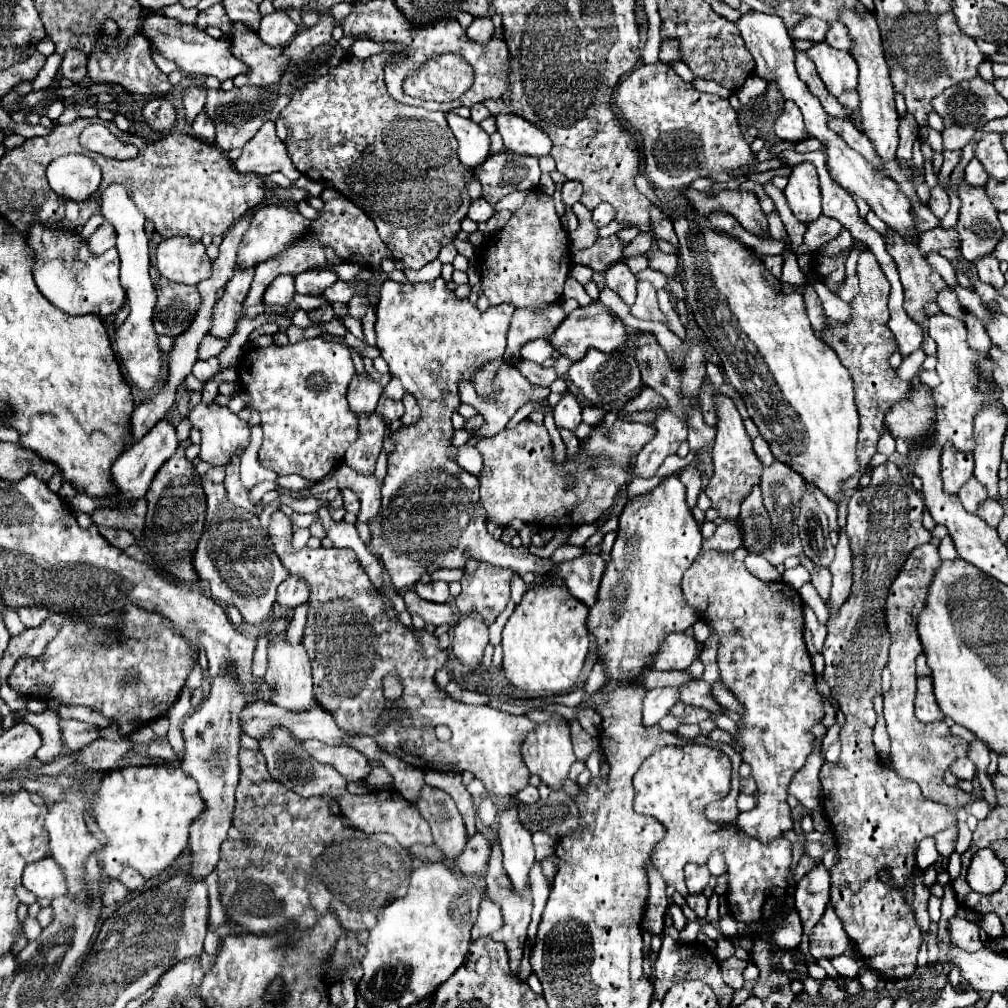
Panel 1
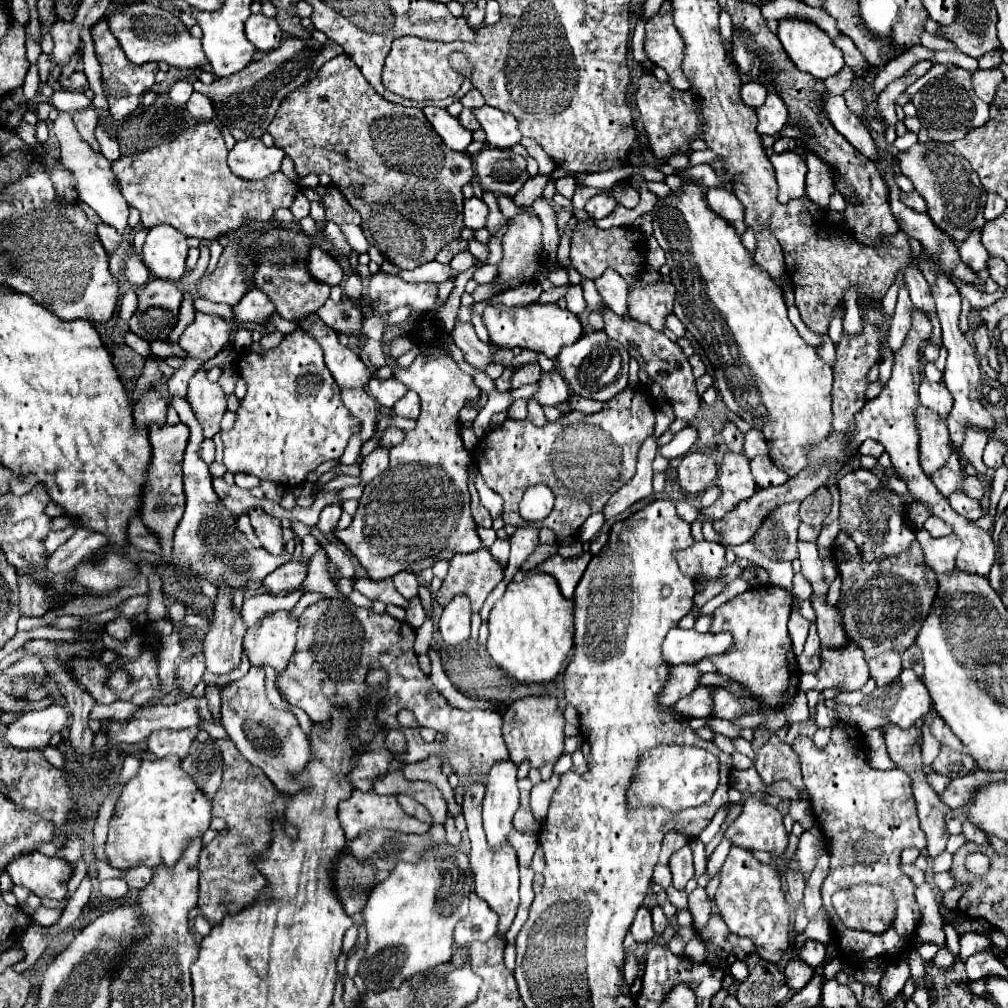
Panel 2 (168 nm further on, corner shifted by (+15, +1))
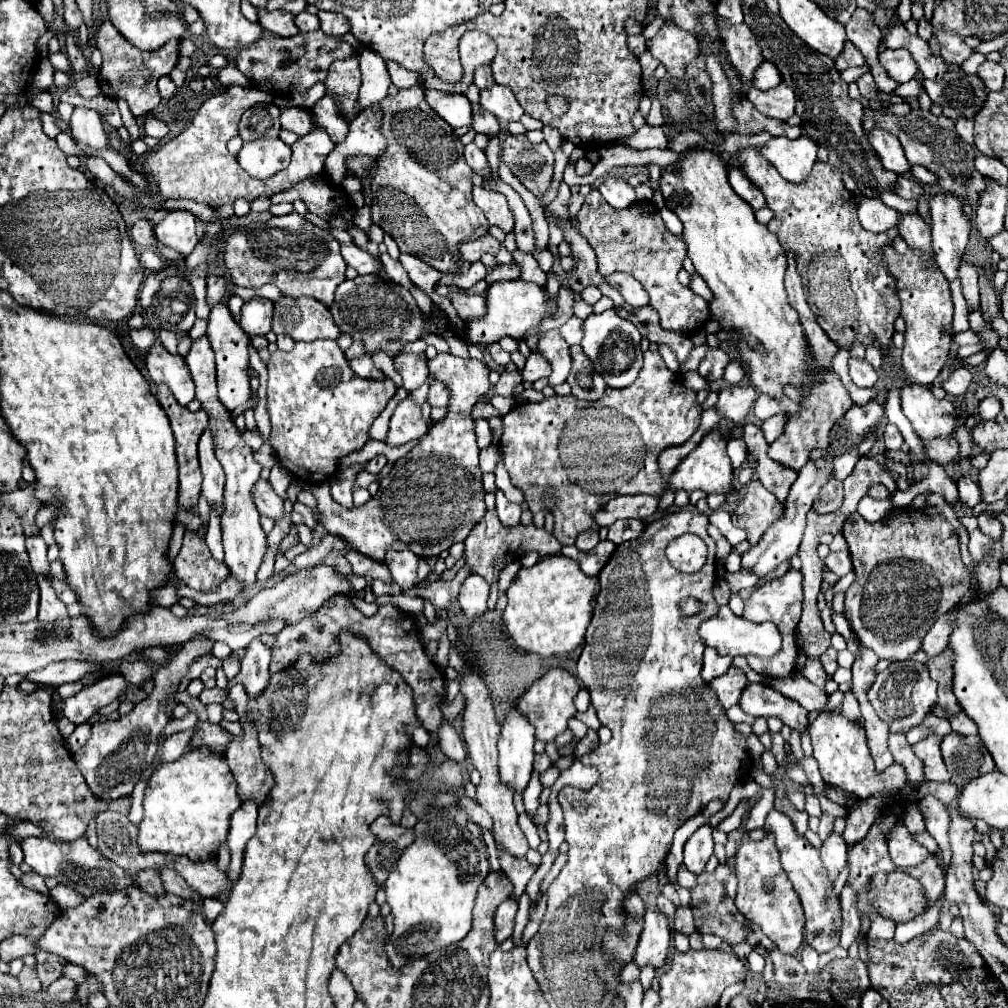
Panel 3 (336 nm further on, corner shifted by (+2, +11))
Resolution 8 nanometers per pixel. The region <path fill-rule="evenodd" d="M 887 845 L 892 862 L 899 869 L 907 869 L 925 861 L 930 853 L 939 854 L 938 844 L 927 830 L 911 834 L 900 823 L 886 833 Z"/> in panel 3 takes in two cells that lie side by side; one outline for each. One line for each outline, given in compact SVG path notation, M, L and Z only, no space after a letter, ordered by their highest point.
M902 823L895 825L886 837L891 860L899 869L918 865L930 855Z
M925 830L924 833L914 834L914 838L922 845L922 847L929 850L930 853L939 854L938 844L927 830Z

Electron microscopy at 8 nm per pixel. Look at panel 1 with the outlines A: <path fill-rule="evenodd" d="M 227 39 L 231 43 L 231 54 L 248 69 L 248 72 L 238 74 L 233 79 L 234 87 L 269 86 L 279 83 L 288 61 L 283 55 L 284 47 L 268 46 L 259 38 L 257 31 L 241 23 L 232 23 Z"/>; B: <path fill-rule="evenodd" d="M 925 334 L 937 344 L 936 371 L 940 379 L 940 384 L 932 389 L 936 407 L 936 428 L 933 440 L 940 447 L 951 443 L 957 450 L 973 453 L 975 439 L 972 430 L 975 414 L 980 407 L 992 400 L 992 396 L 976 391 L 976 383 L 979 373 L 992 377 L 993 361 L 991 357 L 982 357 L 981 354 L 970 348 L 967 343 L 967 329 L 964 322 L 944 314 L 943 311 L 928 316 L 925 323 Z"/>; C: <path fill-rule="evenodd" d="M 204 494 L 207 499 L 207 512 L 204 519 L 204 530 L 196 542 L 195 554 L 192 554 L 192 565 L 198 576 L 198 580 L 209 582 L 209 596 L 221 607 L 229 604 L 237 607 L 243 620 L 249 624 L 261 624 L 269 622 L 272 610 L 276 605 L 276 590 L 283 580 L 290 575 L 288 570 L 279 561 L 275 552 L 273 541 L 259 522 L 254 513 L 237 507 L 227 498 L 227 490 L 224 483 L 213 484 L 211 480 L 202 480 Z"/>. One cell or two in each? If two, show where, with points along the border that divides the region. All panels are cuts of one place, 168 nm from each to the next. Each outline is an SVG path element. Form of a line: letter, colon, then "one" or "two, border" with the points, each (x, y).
A: one
B: one
C: one

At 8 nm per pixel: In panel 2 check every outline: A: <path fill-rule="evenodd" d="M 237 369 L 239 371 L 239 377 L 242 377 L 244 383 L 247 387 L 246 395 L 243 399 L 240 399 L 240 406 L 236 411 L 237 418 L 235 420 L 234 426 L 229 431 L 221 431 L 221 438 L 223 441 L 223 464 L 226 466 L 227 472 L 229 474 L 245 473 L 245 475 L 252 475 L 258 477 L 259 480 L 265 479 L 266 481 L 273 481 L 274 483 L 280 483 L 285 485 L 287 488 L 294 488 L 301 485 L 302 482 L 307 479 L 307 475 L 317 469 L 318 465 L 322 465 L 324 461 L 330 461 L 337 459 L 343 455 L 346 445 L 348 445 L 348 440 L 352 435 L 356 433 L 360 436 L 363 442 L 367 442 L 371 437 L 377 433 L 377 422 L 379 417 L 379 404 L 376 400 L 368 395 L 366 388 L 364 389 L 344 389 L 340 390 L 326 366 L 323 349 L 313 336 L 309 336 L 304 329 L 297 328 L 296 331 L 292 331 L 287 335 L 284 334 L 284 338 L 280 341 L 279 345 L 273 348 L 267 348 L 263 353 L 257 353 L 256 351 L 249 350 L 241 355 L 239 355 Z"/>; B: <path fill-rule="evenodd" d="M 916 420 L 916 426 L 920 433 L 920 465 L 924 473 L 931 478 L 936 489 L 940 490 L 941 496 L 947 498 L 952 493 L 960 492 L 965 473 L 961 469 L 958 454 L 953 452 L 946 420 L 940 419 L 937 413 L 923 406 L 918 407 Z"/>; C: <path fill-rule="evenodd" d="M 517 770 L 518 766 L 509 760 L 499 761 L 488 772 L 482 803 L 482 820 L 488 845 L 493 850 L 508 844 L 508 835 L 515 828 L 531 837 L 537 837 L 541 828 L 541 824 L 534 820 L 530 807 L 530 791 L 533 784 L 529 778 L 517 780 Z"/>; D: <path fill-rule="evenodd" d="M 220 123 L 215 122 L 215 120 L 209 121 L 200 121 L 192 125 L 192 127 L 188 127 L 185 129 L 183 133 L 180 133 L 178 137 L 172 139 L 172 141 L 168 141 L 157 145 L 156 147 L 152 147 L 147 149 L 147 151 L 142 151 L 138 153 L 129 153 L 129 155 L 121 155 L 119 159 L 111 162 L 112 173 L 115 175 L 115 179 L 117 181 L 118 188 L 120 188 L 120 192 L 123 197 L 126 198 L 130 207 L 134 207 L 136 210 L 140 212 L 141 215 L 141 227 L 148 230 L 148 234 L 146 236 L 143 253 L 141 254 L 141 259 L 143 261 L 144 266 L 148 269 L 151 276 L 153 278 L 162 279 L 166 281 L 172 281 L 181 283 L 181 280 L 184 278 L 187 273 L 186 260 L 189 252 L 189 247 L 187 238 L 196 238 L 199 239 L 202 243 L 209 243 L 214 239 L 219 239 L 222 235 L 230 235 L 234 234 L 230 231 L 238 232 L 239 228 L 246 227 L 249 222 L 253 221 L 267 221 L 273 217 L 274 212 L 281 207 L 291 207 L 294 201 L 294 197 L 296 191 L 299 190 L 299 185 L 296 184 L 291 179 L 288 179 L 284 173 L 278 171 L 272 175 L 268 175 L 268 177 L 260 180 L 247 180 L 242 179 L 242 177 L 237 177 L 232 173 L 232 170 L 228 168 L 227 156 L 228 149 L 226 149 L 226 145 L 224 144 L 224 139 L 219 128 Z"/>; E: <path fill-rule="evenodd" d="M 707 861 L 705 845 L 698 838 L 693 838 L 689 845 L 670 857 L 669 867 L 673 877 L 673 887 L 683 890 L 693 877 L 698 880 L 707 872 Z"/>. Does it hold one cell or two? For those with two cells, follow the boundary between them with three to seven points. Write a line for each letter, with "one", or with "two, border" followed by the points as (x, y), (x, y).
A: two, border (342, 391), (340, 397), (345, 408), (359, 420), (360, 427), (357, 433)
B: two, border (953, 452), (946, 462), (931, 475), (931, 478)
C: two, border (517, 780), (518, 806), (512, 818), (514, 828)
D: two, border (148, 230), (156, 224), (166, 223), (171, 224), (187, 237)
E: two, border (688, 846), (692, 850), (694, 876)

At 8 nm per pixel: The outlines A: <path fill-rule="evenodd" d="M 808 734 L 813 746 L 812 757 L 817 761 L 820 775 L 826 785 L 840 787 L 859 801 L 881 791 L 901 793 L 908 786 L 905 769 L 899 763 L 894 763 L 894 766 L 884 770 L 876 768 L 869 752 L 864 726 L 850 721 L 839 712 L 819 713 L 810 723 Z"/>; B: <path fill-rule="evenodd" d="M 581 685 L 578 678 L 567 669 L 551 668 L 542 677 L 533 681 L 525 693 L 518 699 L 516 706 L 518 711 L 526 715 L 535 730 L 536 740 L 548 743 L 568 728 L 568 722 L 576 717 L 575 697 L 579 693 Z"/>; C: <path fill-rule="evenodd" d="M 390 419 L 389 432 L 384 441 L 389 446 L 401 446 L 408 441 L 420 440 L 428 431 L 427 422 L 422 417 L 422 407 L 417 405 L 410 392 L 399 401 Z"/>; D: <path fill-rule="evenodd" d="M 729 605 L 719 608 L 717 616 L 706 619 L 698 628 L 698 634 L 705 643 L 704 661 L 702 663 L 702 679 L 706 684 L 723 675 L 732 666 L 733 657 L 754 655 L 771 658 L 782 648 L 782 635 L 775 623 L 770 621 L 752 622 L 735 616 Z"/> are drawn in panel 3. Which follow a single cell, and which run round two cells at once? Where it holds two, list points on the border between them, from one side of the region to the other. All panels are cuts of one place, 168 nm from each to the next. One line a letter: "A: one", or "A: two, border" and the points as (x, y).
A: one
B: one
C: one
D: two, border (706, 647), (711, 646), (719, 654), (728, 654), (732, 658)

